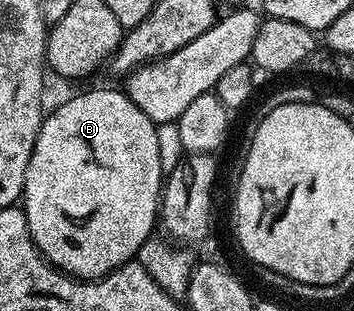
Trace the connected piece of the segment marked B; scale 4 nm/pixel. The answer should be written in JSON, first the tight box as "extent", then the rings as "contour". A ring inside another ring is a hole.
{"extent":[23,89,163,279],"contour":[[[89,89],[86,93],[77,93],[69,97],[58,109],[53,109],[44,114],[39,135],[35,139],[35,147],[31,155],[31,163],[27,163],[25,176],[25,191],[23,194],[23,208],[27,227],[31,231],[31,239],[37,245],[42,255],[52,264],[56,265],[63,273],[78,279],[96,279],[106,277],[119,266],[134,260],[146,240],[154,236],[153,231],[159,221],[159,206],[161,203],[161,187],[163,176],[159,167],[159,144],[157,136],[158,124],[147,115],[138,112],[125,91],[119,89]]]}

